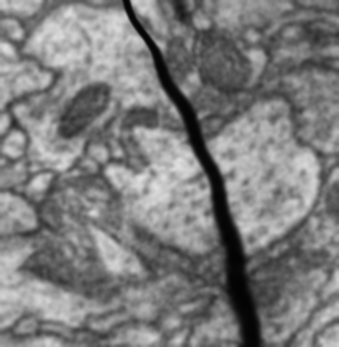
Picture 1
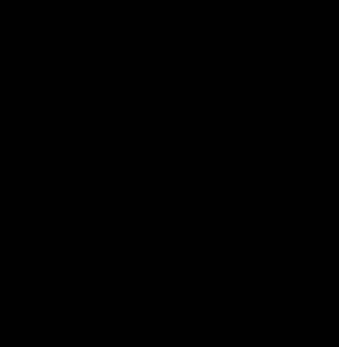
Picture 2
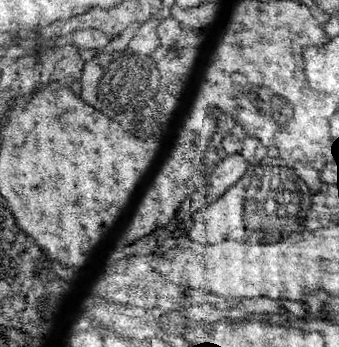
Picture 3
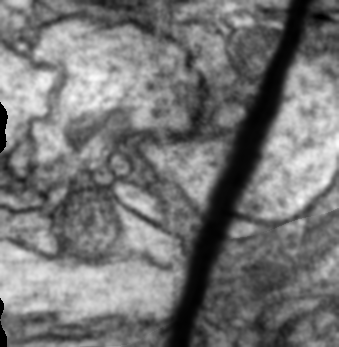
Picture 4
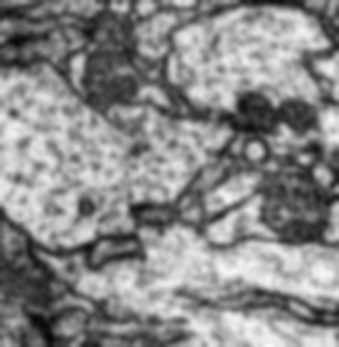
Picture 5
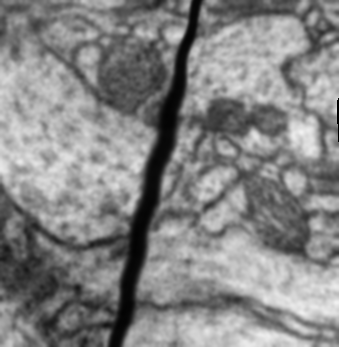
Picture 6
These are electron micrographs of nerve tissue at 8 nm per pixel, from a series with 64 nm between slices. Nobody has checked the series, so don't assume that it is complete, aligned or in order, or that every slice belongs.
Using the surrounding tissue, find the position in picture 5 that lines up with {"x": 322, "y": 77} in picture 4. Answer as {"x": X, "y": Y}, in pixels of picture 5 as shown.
{"x": 10, "y": 103}

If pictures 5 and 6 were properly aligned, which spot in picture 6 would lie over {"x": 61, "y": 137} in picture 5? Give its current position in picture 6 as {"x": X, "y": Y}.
{"x": 80, "y": 139}

